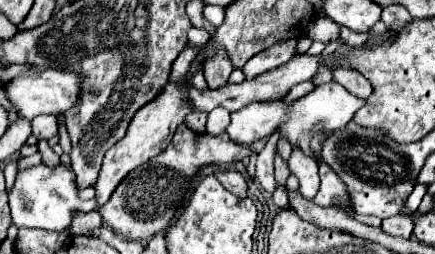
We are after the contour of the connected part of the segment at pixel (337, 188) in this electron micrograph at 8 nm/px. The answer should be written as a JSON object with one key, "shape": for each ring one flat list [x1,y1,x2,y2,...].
{"shape":[[319,164,319,176,321,176,321,186,319,186,319,192,317,192,313,202,317,206,327,208,327,206,333,206,333,198,341,198,347,204,347,214,353,216,353,208,351,208,349,196,345,194,345,186,335,176,335,172,327,164]]}

